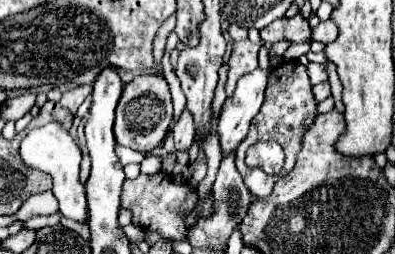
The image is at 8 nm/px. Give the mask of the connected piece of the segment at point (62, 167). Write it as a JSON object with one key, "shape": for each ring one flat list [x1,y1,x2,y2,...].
{"shape":[[49,122,43,128,37,128,25,136,21,142,21,158,27,166,47,172,53,178,53,194,59,200,59,210,65,218,77,220,81,224,87,222,87,200,85,188,79,182,79,164,81,164,81,150,75,144,69,130,65,130,59,122]]}

